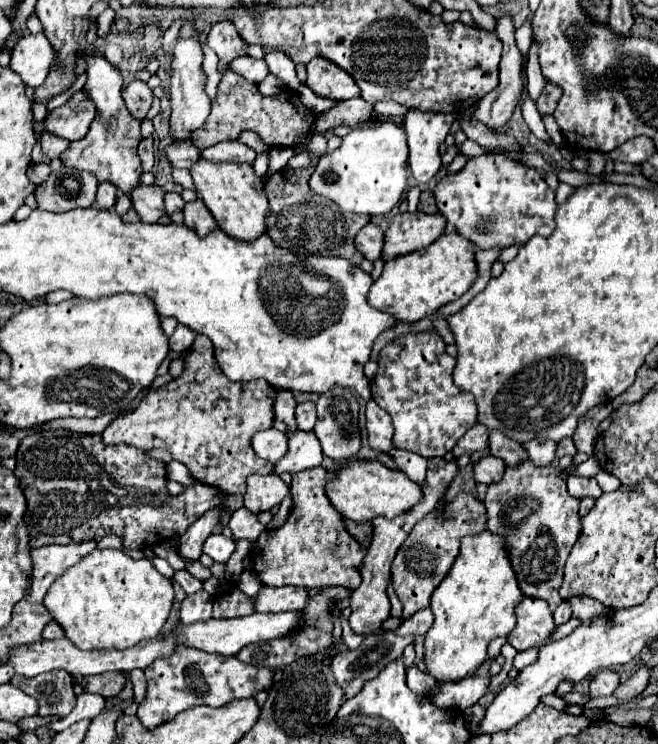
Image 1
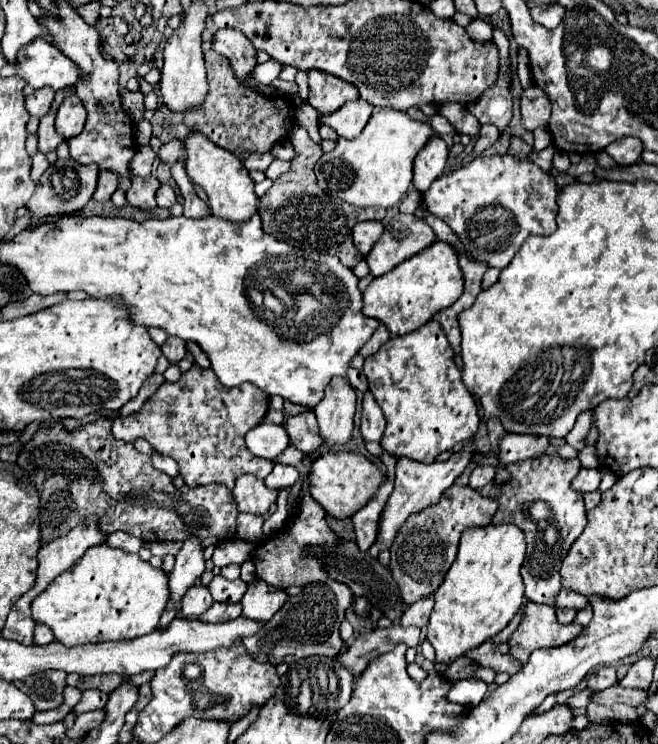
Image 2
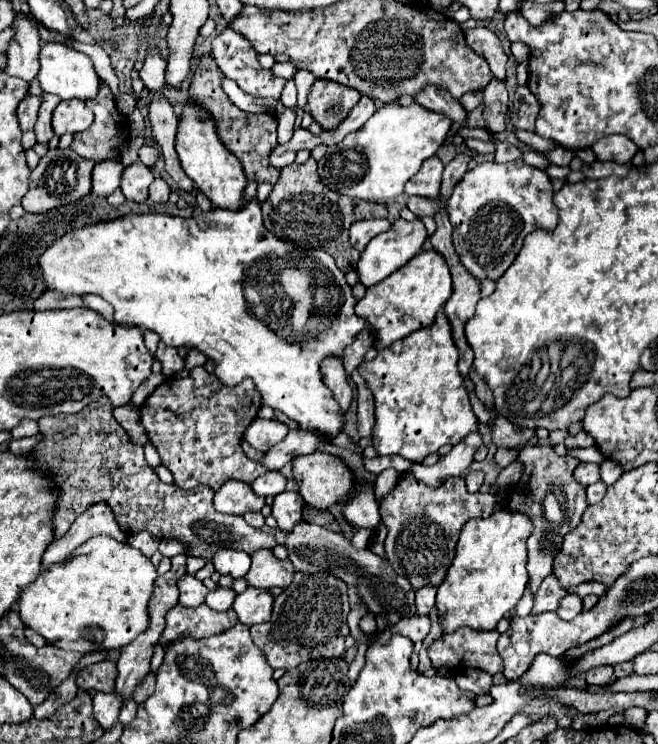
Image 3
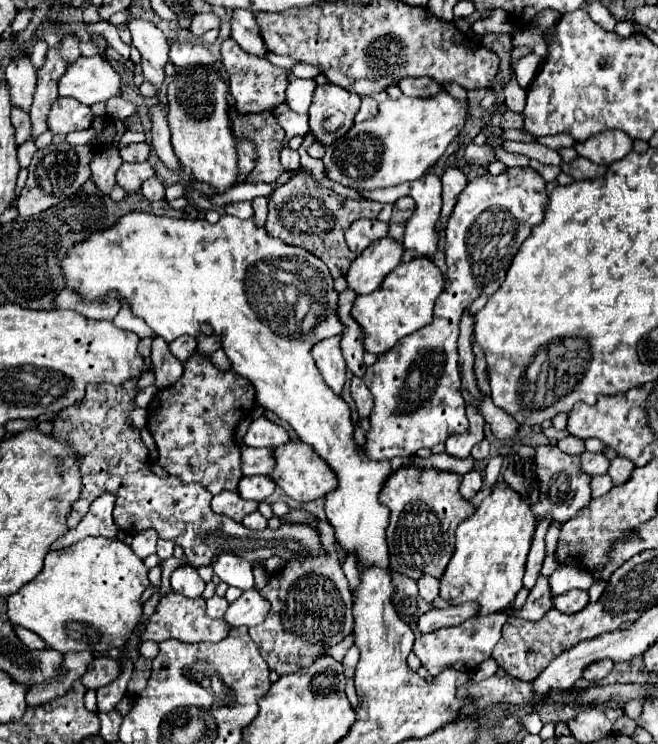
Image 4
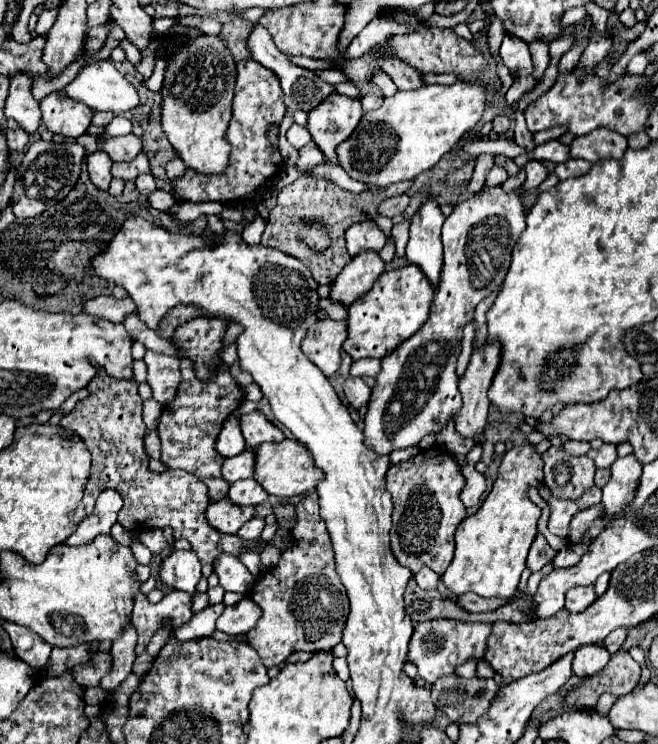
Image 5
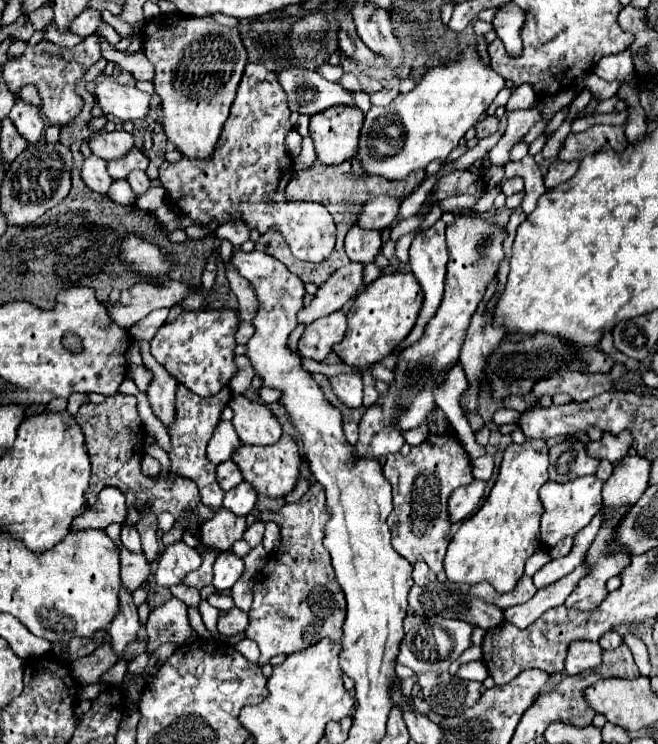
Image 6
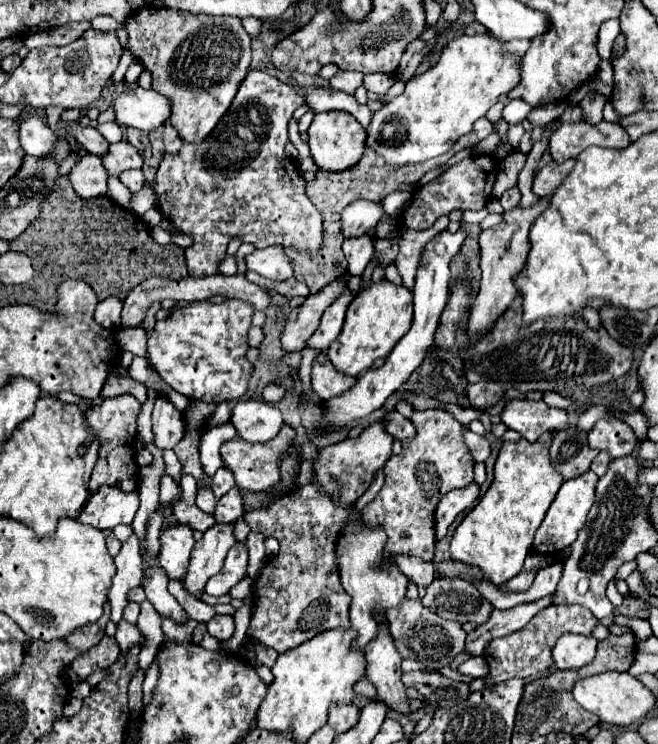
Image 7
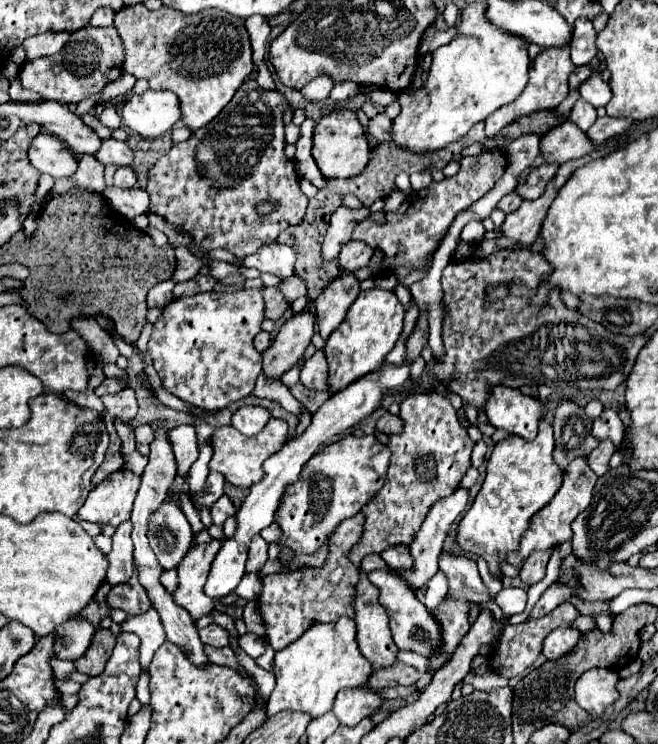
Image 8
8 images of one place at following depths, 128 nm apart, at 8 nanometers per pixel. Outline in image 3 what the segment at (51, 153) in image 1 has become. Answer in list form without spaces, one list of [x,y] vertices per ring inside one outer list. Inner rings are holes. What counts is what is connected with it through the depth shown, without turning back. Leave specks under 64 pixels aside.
[[[44,94],[44,102],[42,102],[40,112],[38,112],[38,122],[34,126],[38,144],[48,144],[54,136],[54,132],[52,132],[52,112],[58,106],[58,102],[60,102],[60,98],[56,98],[54,94]]]

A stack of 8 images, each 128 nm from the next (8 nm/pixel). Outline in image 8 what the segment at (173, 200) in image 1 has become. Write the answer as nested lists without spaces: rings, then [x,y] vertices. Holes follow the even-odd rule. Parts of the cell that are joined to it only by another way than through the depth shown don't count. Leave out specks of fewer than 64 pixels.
[[[118,168],[114,174],[114,186],[118,188],[136,188],[138,186],[138,176],[132,168]]]

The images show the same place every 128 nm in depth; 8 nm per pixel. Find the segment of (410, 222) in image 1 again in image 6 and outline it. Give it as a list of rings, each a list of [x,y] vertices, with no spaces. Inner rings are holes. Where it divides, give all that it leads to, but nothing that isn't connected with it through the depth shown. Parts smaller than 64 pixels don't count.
[[[350,262],[348,266],[336,270],[326,284],[322,284],[310,306],[300,310],[300,322],[310,324],[316,318],[328,316],[340,310],[350,298],[354,298],[364,288],[364,264]]]

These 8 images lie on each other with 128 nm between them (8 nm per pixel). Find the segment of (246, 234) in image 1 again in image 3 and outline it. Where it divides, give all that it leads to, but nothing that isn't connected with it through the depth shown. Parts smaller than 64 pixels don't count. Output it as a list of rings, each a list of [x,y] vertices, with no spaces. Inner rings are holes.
[[[186,104],[182,120],[176,134],[176,152],[182,162],[186,176],[196,184],[196,188],[208,196],[216,208],[242,210],[244,208],[244,188],[248,178],[238,162],[238,158],[220,142],[212,118],[206,110],[194,104]]]

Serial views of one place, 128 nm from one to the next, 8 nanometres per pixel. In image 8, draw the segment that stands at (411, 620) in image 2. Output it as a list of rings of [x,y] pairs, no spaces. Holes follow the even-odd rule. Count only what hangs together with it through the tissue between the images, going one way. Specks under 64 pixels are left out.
[[[392,546],[388,550],[384,550],[380,554],[388,566],[392,566],[394,570],[412,570],[412,564],[414,564],[414,558],[410,556],[410,550],[408,548],[400,548],[400,546]]]

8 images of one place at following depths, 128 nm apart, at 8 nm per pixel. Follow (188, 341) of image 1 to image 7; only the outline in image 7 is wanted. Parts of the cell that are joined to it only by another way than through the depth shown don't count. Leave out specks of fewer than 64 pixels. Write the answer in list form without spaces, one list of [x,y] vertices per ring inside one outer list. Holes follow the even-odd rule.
[[[120,328],[120,348],[136,356],[146,356],[146,330],[144,328]],[[158,394],[154,400],[152,424],[154,424],[154,444],[160,450],[174,448],[184,436],[182,412],[176,410],[176,406],[162,394]]]

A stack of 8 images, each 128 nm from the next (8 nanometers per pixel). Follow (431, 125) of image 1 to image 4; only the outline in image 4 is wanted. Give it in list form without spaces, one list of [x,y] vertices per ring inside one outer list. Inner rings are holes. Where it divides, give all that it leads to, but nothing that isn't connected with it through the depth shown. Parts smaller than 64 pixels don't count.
[[[428,172],[424,174],[424,178],[418,178],[418,180],[412,180],[412,182],[406,182],[406,184],[400,184],[392,190],[376,190],[376,192],[362,192],[366,198],[370,198],[372,201],[377,201],[382,204],[390,203],[394,204],[399,196],[410,196],[414,198],[416,204],[415,211],[408,220],[408,223],[404,232],[404,246],[408,250],[414,250],[418,256],[428,256],[432,258],[434,252],[436,252],[436,244],[438,244],[438,236],[436,236],[436,222],[438,222],[438,216],[440,216],[440,206],[442,206],[442,182],[440,182],[440,176],[434,174],[434,172]]]

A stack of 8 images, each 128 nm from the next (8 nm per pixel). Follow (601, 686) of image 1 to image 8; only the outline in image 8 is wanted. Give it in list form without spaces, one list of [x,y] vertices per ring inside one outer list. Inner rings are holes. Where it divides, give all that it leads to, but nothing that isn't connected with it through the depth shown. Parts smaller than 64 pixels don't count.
[[[556,628],[544,640],[544,656],[548,660],[560,660],[562,656],[570,654],[582,638],[582,632],[576,628]]]

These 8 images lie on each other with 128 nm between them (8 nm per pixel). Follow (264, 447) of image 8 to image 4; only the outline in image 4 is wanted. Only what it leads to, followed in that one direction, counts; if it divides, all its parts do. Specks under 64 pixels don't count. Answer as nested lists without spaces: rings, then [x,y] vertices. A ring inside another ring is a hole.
[[[288,442],[284,446],[274,448],[276,456],[276,468],[270,474],[270,478],[296,502],[314,502],[318,498],[324,498],[328,492],[336,490],[336,474],[330,470],[330,466],[312,450],[312,446],[304,442]]]

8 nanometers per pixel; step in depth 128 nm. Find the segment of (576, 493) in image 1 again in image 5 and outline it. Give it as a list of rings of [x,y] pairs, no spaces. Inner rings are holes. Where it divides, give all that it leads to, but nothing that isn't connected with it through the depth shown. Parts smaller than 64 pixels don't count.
[[[602,444],[602,448],[590,450],[588,456],[594,460],[596,468],[610,468],[612,462],[616,460],[616,446],[612,446],[612,444]]]

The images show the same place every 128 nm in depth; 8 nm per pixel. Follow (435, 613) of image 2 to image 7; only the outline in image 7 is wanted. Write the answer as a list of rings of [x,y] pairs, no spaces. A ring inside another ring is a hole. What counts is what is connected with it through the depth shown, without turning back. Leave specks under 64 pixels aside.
[[[544,434],[538,442],[504,442],[496,466],[494,482],[482,500],[468,512],[468,516],[456,528],[450,542],[450,558],[462,564],[476,566],[492,584],[506,582],[522,572],[524,558],[532,550],[534,532],[544,520],[562,476],[548,458],[552,434]]]

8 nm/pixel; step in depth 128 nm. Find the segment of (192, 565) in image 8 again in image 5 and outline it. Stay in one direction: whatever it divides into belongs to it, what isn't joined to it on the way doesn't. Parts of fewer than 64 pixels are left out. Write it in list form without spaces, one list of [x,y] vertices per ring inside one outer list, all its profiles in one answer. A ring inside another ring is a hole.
[[[228,498],[218,500],[218,502],[210,502],[208,510],[206,510],[208,522],[224,534],[236,534],[240,530],[240,526],[244,522],[248,522],[252,516],[254,516],[252,506],[236,506]]]

